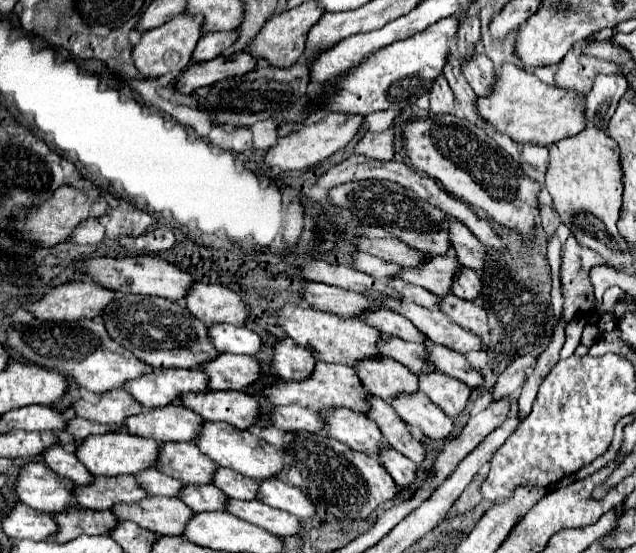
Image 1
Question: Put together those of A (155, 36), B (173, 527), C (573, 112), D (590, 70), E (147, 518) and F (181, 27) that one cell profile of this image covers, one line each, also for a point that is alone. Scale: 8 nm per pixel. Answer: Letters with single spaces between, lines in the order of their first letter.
A F
B E
C
D

